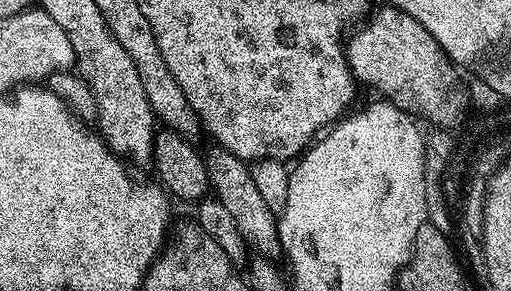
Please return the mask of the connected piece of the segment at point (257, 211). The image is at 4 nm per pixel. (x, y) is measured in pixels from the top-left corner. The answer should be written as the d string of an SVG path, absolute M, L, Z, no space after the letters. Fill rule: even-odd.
M213 145L210 151L206 150L204 157L212 198L219 200L227 208L243 237L246 248L258 256L264 256L272 261L276 260L278 258L276 255L282 254L281 242L277 233L278 216L264 203L263 196L257 192L255 181L249 172L249 163L235 157L235 153L231 153L220 145Z

